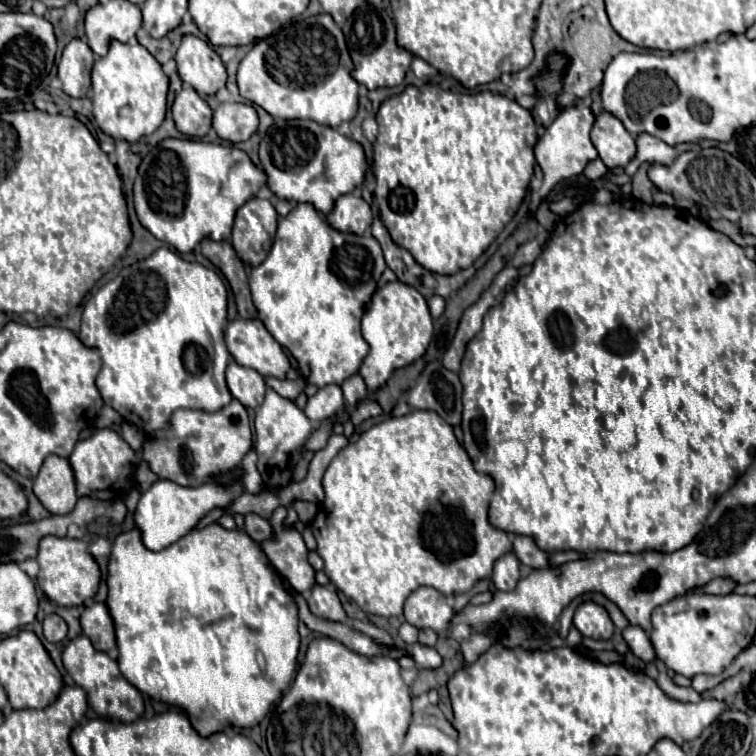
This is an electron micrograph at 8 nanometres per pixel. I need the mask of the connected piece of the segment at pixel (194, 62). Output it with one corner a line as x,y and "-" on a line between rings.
186,35
176,53
180,79
200,95
214,95
226,83
226,69
218,53
200,37

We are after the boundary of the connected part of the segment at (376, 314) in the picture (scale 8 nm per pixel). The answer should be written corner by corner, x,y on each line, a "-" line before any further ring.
394,281
382,285
370,303
370,311
362,317
362,337
370,345
370,353
360,367
360,375
366,379
370,391
382,387
392,375
392,369
406,367
420,359
432,339
432,317
424,297
410,285

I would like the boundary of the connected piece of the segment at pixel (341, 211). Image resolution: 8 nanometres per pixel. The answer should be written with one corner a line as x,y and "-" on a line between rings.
348,193
336,201
334,211
326,219
338,231
364,235
372,225
372,209
360,195

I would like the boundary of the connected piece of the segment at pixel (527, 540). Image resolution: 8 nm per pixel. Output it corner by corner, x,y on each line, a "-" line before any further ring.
526,535
514,537
514,555
522,565
528,565
532,569
544,569
544,563
548,563
548,555
536,547
532,537

